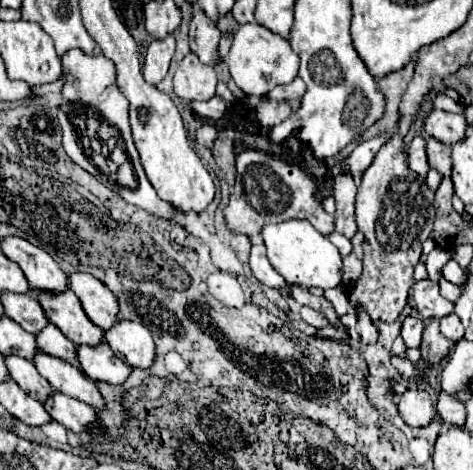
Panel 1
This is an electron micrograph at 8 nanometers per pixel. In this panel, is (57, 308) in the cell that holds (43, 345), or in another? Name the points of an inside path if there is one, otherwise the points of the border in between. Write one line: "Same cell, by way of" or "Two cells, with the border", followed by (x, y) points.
Two cells, with the border (49, 322), (56, 325), (77, 346)

